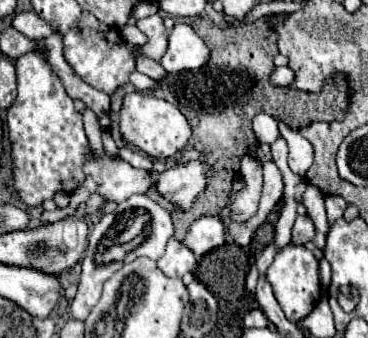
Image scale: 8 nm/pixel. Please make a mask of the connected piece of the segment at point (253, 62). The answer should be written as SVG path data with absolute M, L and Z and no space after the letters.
M196 17L192 29L210 47L212 57L208 65L196 71L184 71L182 75L168 75L168 79L160 83L160 89L146 91L174 103L180 109L180 113L188 119L192 127L192 137L188 141L188 147L196 149L210 167L208 187L196 197L196 203L192 205L190 213L178 215L176 237L182 237L182 233L186 233L190 223L196 221L198 217L218 215L228 205L232 183L240 171L240 159L244 155L256 157L254 153L258 149L258 141L254 137L250 121L258 113L270 113L274 117L278 115L290 129L300 129L300 125L306 127L312 121L340 121L344 119L344 109L348 105L348 93L350 93L346 85L344 91L346 103L340 103L342 99L336 87L324 89L320 93L306 93L290 87L272 85L270 73L274 71L274 55L278 53L278 47L276 47L276 33L268 25L268 17L262 17L256 23L248 23L242 27L226 27L226 29L218 29L210 19Z

